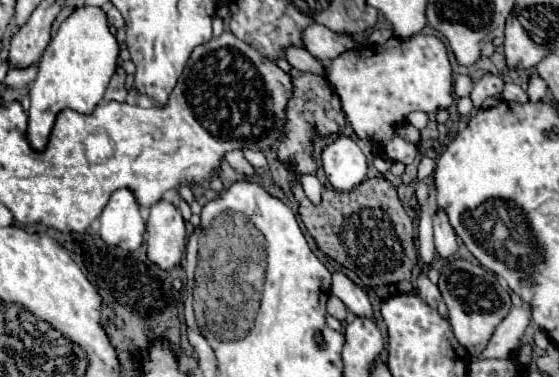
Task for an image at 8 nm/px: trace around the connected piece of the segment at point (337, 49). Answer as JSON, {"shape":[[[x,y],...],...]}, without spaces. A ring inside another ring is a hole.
{"shape":[[[312,24],[304,32],[306,50],[318,60],[334,60],[340,54],[358,48],[358,42],[348,34],[336,34],[322,24]]]}

